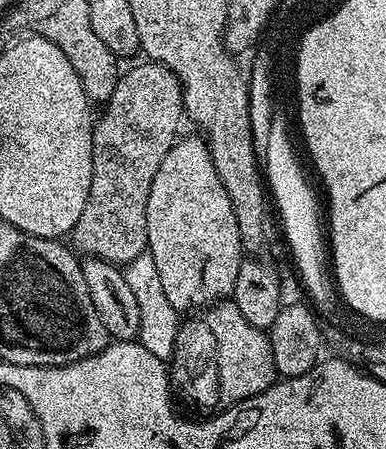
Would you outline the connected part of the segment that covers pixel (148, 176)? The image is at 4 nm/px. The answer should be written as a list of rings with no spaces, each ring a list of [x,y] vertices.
[[[142,63],[120,75],[113,94],[105,101],[103,117],[94,121],[91,130],[97,146],[103,144],[105,148],[105,132],[115,130],[115,116],[119,116],[119,210],[113,192],[101,188],[97,172],[97,178],[91,179],[85,210],[81,210],[73,233],[76,249],[81,248],[88,257],[120,266],[125,266],[125,258],[132,260],[147,252],[145,210],[149,206],[149,188],[161,162],[165,162],[165,154],[177,142],[179,123],[185,120],[183,86],[177,74],[164,64]]]

